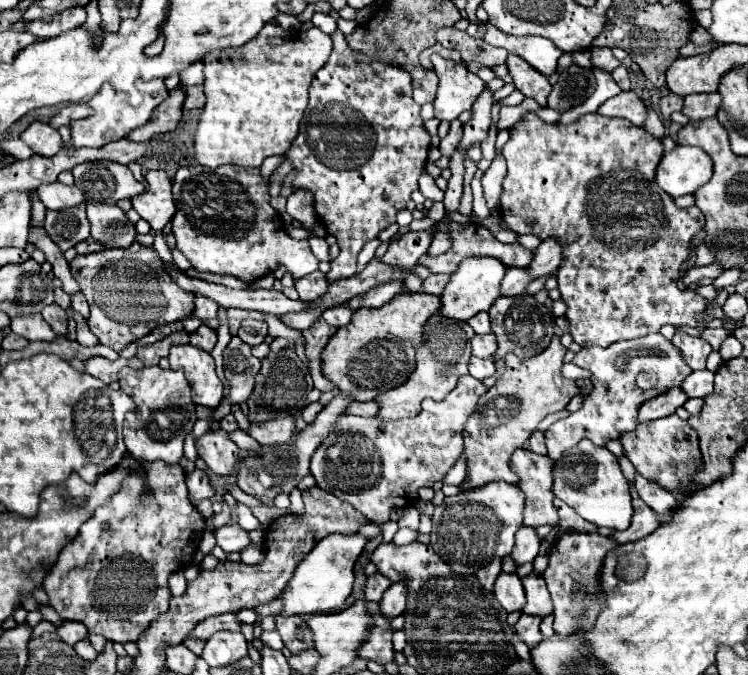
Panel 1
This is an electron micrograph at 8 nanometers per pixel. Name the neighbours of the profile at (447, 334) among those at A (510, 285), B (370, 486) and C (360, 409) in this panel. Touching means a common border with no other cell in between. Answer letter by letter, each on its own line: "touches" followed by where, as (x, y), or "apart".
A: apart
B: touches (421, 402)
C: touches (378, 407)

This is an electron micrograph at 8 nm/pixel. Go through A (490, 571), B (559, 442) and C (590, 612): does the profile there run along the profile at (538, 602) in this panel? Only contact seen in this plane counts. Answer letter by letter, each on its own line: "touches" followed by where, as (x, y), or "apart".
A: apart
B: apart
C: touches (549, 592)

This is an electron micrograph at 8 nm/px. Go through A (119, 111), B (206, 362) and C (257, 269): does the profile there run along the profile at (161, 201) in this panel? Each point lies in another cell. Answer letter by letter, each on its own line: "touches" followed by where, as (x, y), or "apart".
A: apart
B: apart
C: touches (173, 201)

